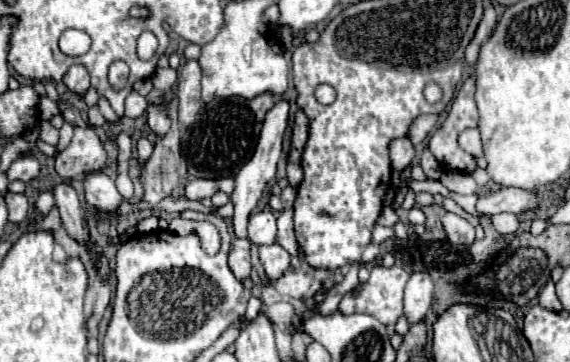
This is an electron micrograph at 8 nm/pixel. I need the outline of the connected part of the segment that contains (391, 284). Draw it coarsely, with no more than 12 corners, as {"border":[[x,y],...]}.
{"border":[[376,265],[340,311],[396,323],[404,313],[408,271]]}

